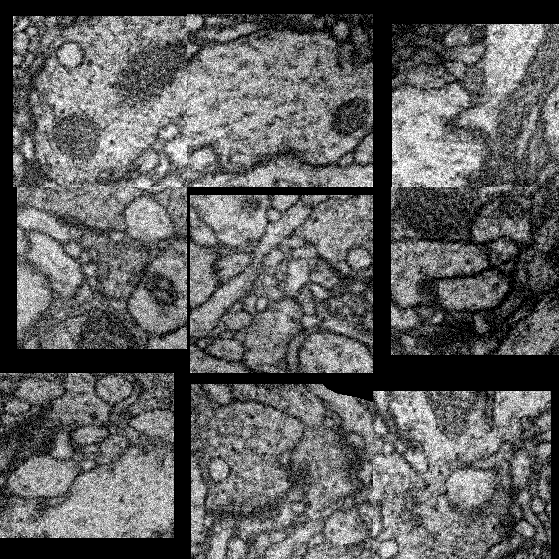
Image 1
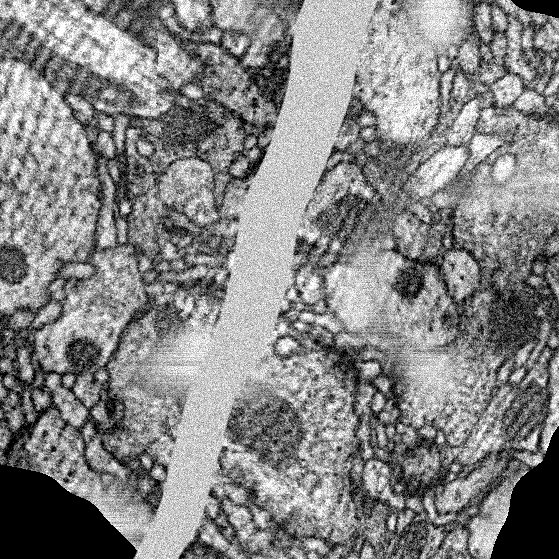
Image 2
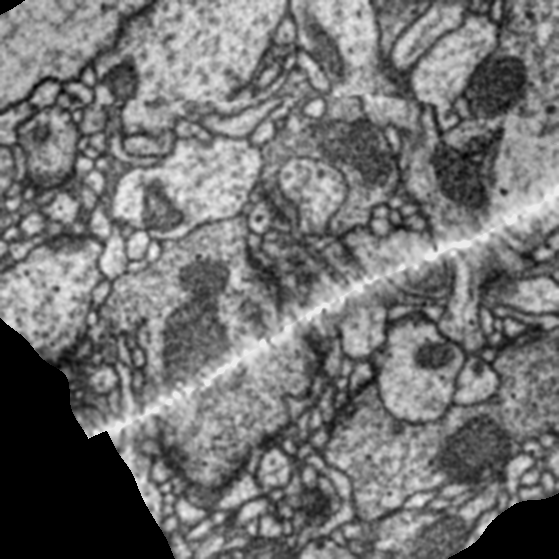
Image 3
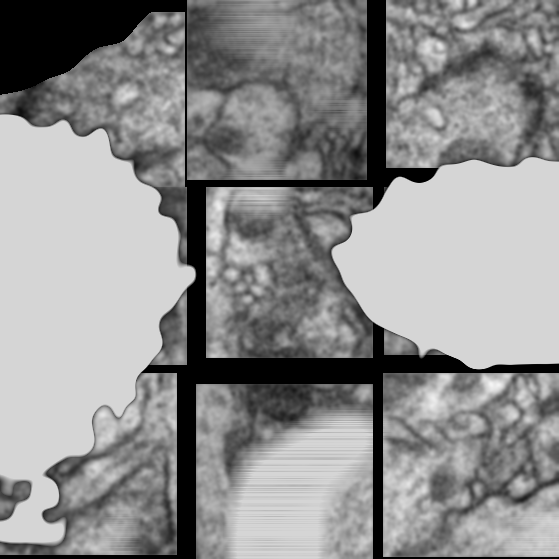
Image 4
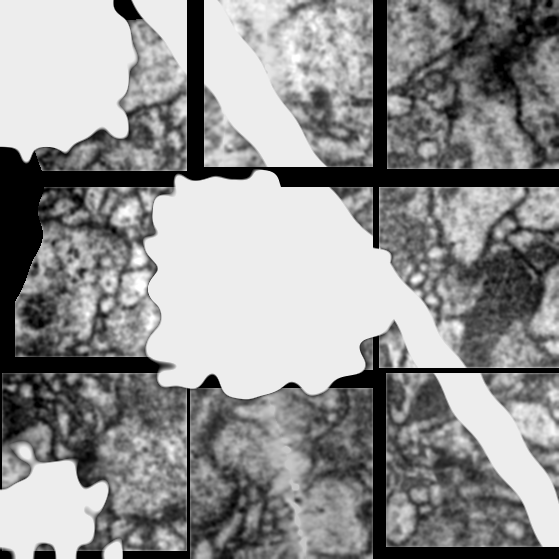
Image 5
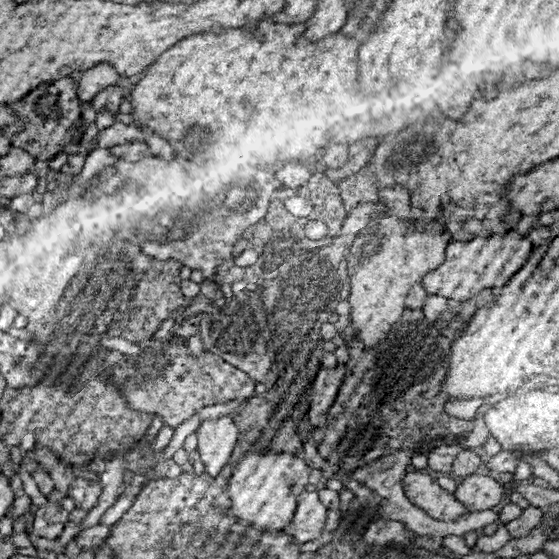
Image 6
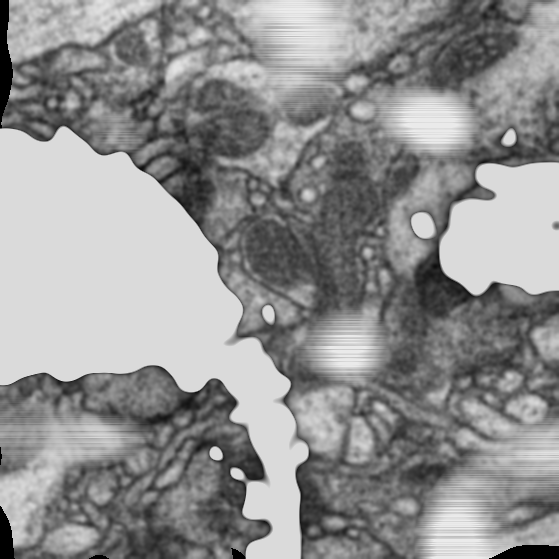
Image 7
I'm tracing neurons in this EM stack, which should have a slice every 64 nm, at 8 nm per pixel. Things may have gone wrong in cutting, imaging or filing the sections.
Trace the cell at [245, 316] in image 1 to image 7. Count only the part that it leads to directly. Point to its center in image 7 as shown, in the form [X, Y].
[192, 1]

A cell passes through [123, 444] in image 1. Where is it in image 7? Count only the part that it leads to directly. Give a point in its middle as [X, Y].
[509, 382]

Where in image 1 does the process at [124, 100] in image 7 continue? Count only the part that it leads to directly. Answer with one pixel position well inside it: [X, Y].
[266, 339]

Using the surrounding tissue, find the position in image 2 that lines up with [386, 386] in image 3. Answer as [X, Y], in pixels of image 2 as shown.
[410, 334]

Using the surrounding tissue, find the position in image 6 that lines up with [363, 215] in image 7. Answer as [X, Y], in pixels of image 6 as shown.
[324, 293]

